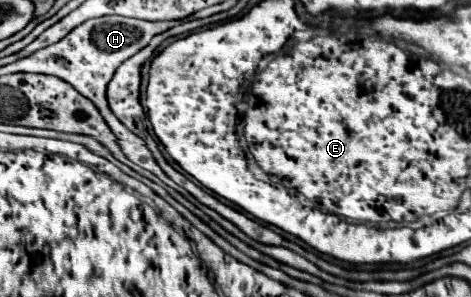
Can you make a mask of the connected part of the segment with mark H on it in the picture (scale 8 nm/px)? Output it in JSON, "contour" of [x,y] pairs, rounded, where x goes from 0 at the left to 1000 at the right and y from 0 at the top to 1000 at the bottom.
{"contour":[[[272,57],[191,64],[149,104],[136,131],[64,185],[64,246],[93,246],[144,273],[157,300],[225,300],[259,205],[310,158],[318,131],[386,71],[301,71]]]}

